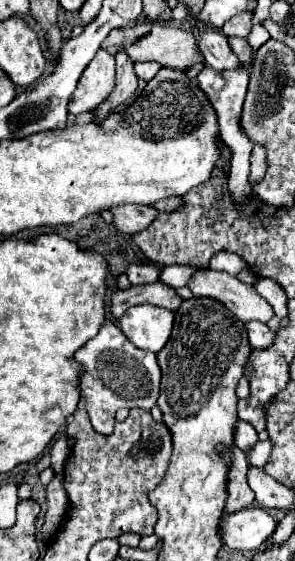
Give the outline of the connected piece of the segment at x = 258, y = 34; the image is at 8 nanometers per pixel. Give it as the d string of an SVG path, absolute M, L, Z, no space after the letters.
M254 25L252 29L254 29L254 31L252 31L252 35L248 35L248 41L252 43L254 49L258 49L264 41L270 39L270 33L268 33L268 29L266 29L264 25Z

